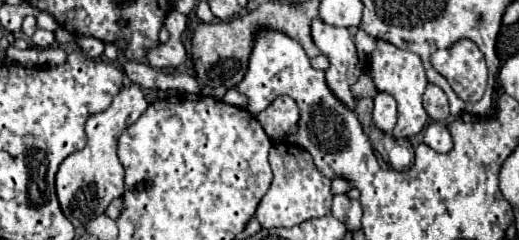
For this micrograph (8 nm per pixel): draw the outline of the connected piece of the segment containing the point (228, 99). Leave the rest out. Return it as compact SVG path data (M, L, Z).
M233 87L233 89L229 89L229 91L225 93L223 101L225 101L225 103L229 103L229 105L237 105L237 107L245 107L245 105L247 105L245 95L241 95L235 87Z

